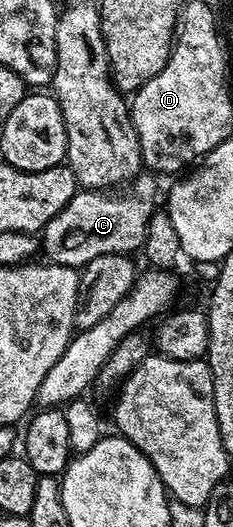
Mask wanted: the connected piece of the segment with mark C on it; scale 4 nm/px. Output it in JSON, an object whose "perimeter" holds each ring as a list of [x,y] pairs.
{"perimeter":[[[150,172],[139,173],[129,187],[130,194],[79,189],[40,232],[40,250],[43,255],[46,253],[45,261],[56,266],[81,268],[96,260],[96,256],[130,256],[141,251],[148,232],[148,220],[152,220],[160,206],[158,182],[153,177],[157,178]]]}

